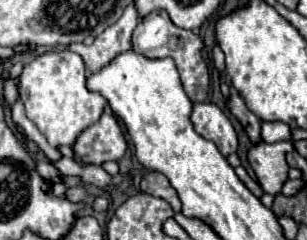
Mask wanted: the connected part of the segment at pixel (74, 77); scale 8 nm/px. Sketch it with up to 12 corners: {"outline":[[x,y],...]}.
{"outline":[[70,50],[24,64],[20,98],[50,146],[72,146],[106,98]]}

